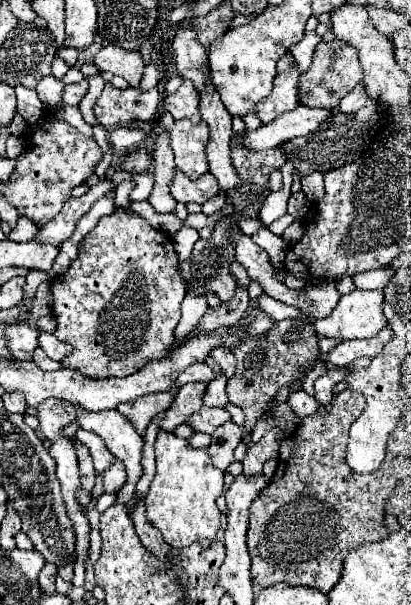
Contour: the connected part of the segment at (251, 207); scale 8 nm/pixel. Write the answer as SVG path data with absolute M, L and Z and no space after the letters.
M246 131L238 133L232 141L232 163L242 179L242 185L236 193L230 193L228 201L234 203L238 211L242 211L246 217L258 217L258 211L262 207L262 201L270 193L268 189L268 175L274 169L280 169L286 161L280 147L266 149L260 153L254 153L250 149L242 149L240 139Z

